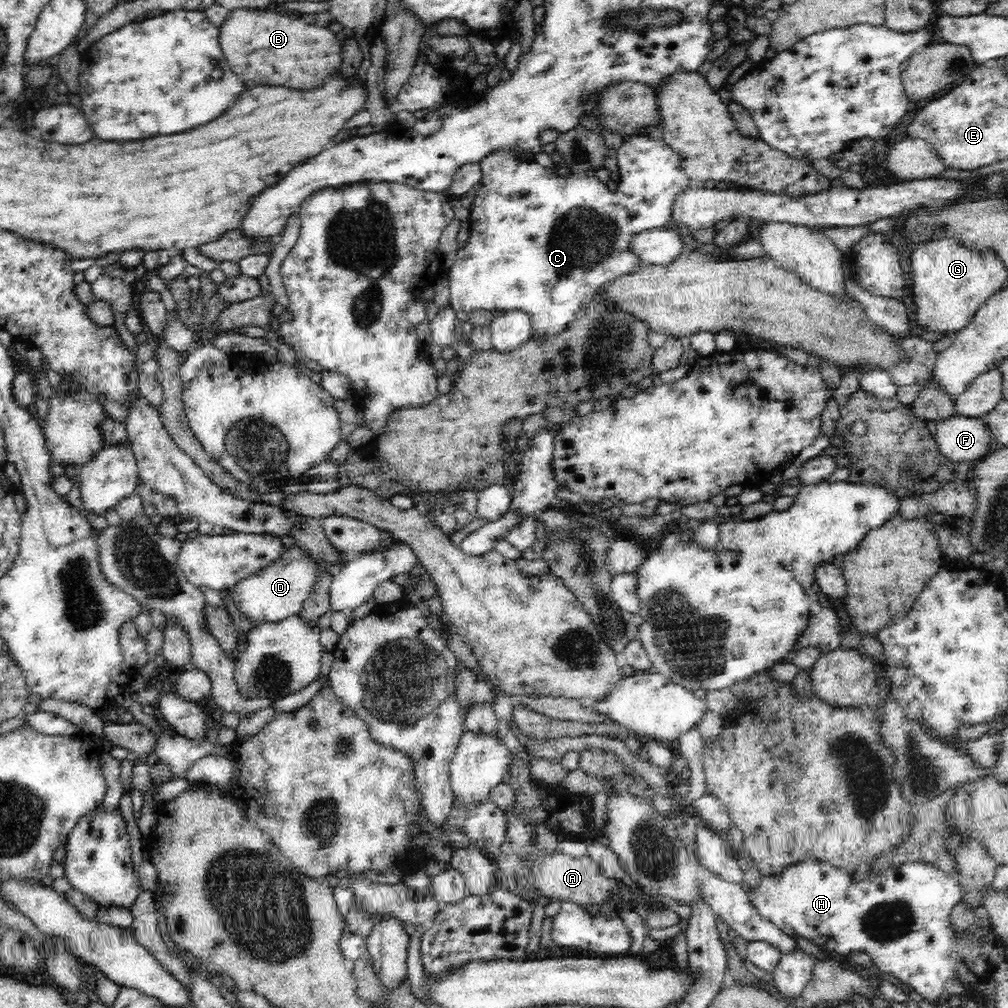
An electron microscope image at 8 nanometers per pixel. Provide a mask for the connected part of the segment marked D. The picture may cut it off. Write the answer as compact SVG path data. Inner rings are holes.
M297 545L283 550L283 556L270 567L263 571L256 572L254 576L236 584L228 590L228 595L232 597L232 602L236 604L242 615L255 623L280 622L292 615L298 615L308 598L312 584L316 582L321 568L310 555L303 554L302 549Z

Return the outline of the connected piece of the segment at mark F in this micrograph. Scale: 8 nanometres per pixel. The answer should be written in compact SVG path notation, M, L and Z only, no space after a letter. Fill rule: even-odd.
M955 414L938 422L935 436L940 452L955 462L973 465L994 449L993 435L984 417Z

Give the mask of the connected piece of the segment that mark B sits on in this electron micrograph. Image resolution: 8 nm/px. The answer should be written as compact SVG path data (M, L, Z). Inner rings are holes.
M272 7L266 9L242 9L230 11L228 20L219 29L219 43L230 68L236 72L236 74L240 74L242 80L248 82L248 84L268 84L268 86L288 86L288 88L296 88L296 90L310 90L310 88L320 86L332 72L338 72L338 68L340 68L340 64L342 64L340 54L342 54L343 48L338 44L338 38L336 38L335 32L330 31L326 27L307 24L298 16L295 16L294 13L290 14L279 9L273 10Z

